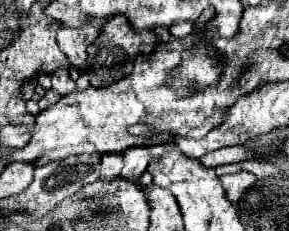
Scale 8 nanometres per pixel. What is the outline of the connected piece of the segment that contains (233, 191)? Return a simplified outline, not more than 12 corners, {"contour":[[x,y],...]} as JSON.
{"contour":[[251,172],[221,176],[231,202],[245,194],[253,182]]}

